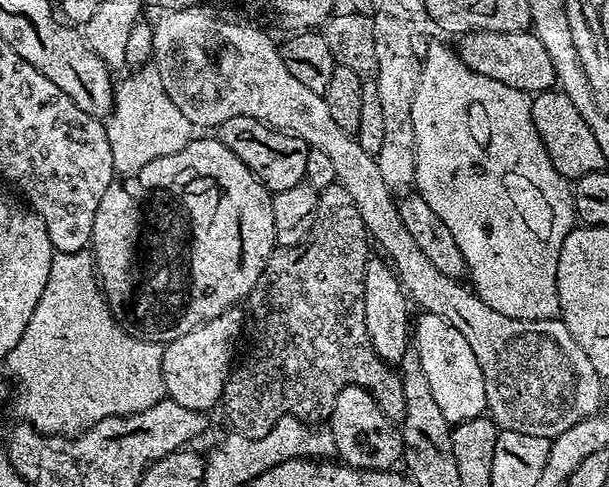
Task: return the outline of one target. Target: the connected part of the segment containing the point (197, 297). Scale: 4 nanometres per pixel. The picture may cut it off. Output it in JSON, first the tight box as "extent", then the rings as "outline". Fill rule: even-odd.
{"extent":[91,136,277,343],"outline":[[[201,136],[189,141],[187,147],[183,147],[183,151],[175,151],[175,155],[163,155],[144,165],[137,173],[126,176],[124,179],[113,180],[111,187],[103,191],[103,199],[99,199],[99,211],[95,211],[91,252],[93,263],[97,266],[97,280],[101,282],[101,292],[105,294],[105,301],[109,304],[113,318],[128,333],[134,333],[143,341],[158,343],[174,341],[179,339],[179,335],[187,335],[187,331],[215,319],[238,303],[244,302],[255,287],[267,259],[273,254],[277,245],[273,198],[270,190],[266,189],[262,181],[223,142],[218,141],[216,136]]]}

